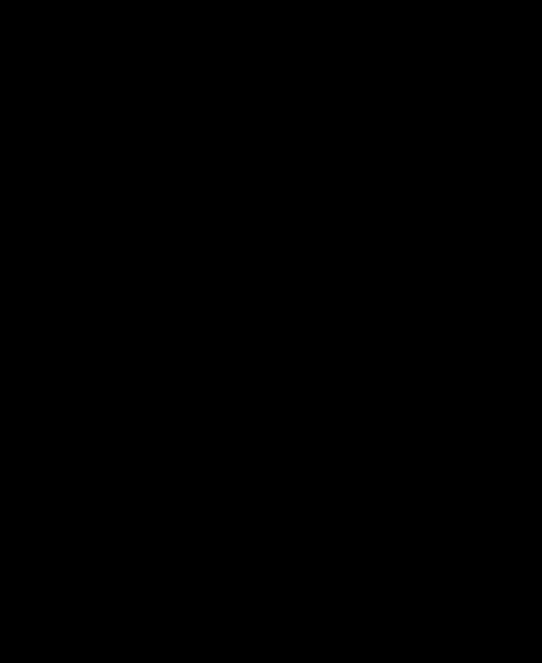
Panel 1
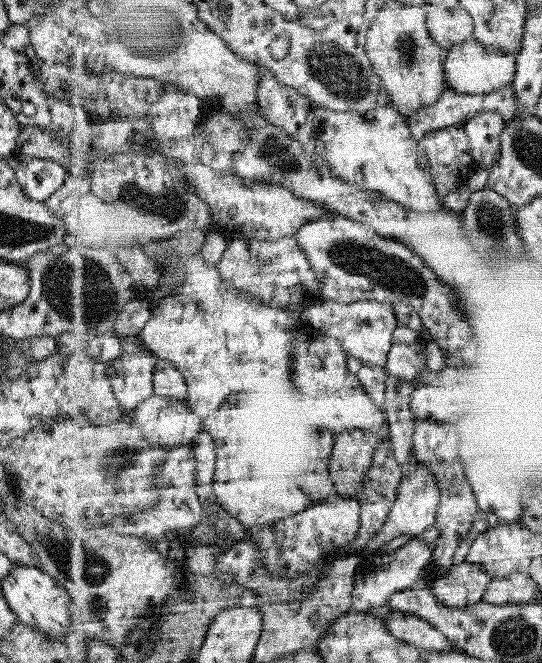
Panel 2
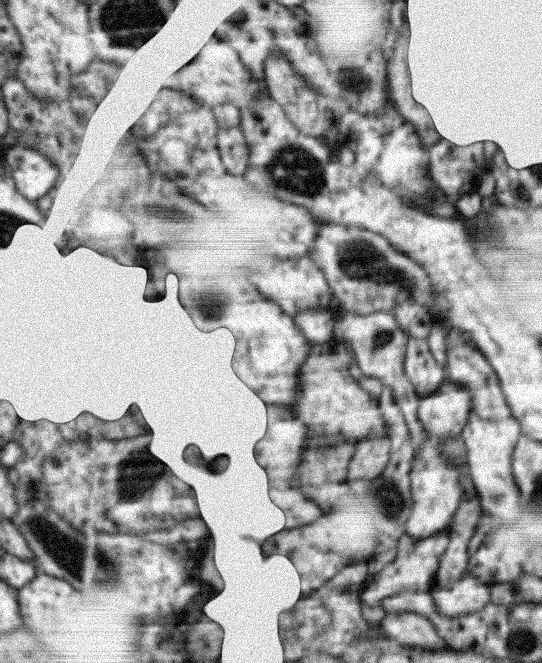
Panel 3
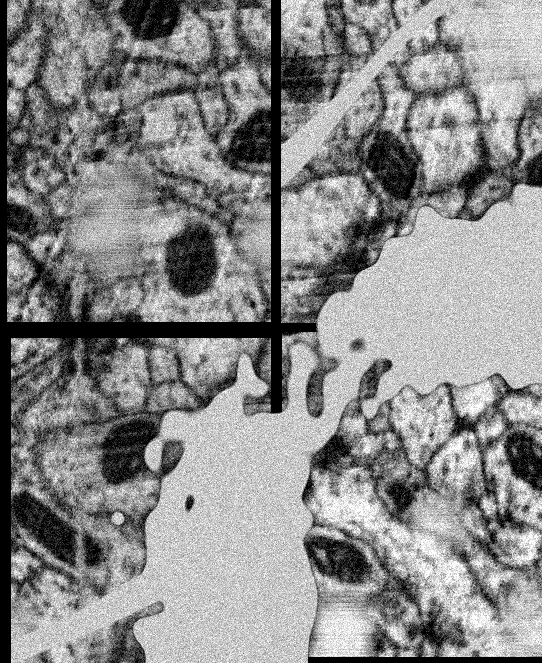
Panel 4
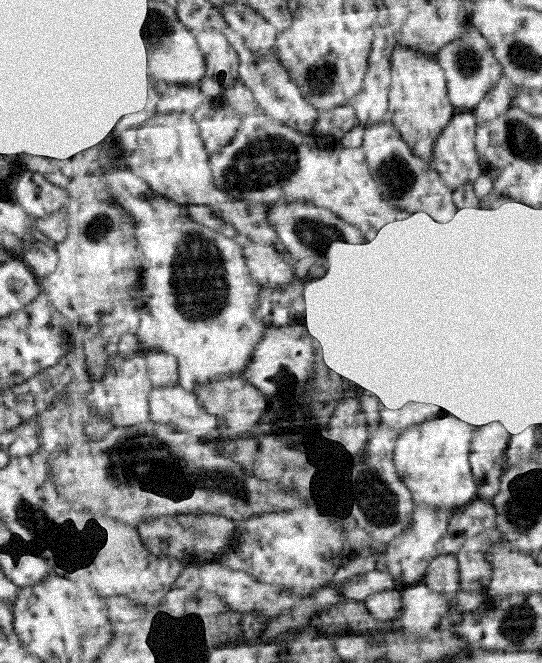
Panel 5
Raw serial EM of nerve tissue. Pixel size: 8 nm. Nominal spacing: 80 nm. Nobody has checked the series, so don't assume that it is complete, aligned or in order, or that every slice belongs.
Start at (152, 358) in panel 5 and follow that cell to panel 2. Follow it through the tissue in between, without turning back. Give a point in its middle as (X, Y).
(171, 383)

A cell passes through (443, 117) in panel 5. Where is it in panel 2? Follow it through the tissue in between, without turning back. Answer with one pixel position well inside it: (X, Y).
(408, 60)

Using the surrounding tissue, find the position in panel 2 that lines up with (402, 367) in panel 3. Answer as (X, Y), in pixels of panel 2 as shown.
(384, 355)

